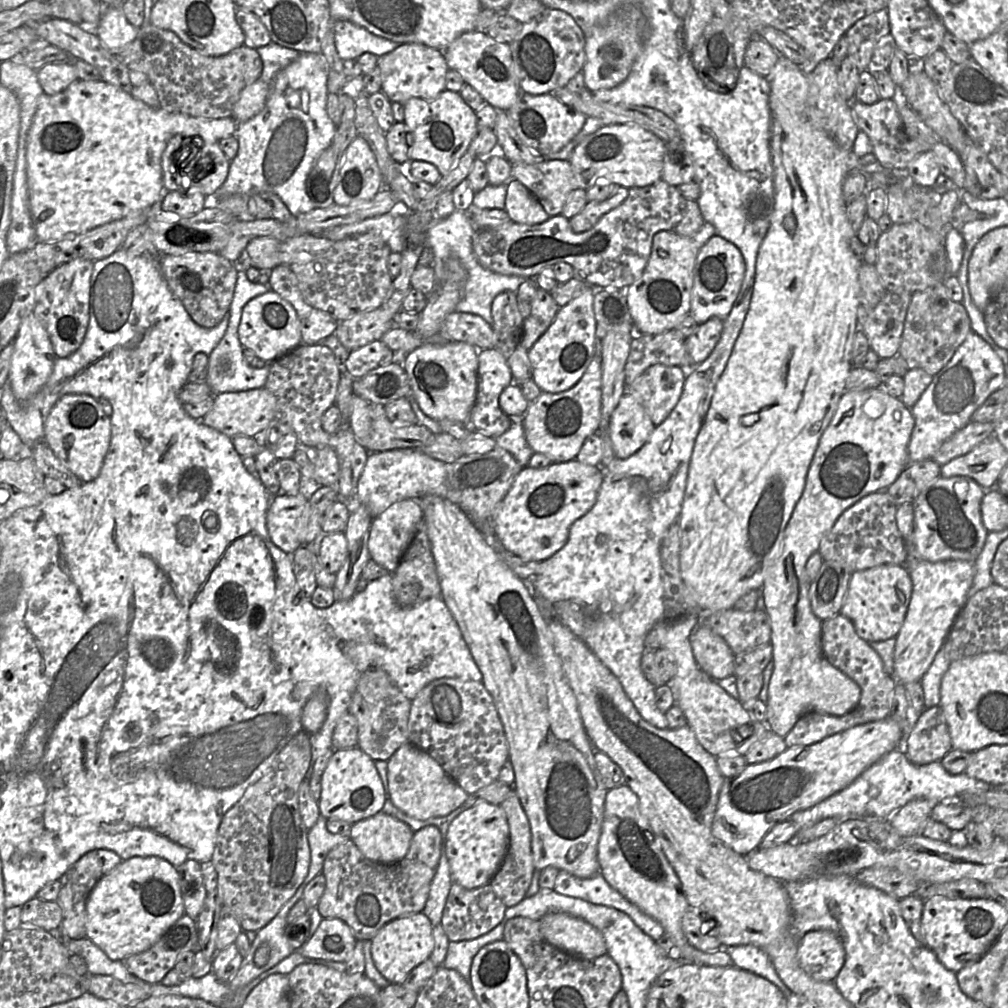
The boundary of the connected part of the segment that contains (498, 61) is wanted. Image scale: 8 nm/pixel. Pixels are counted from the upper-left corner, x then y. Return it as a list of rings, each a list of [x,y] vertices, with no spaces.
[[[467,31],[460,34],[445,50],[444,57],[449,69],[457,71],[465,84],[481,94],[485,103],[496,109],[508,110],[519,98],[519,87],[511,49],[508,43],[498,42],[487,33]]]

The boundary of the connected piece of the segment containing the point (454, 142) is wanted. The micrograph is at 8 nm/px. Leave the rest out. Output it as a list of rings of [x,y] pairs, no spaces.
[[[445,89],[436,98],[410,98],[404,103],[404,123],[410,133],[409,161],[433,164],[441,176],[448,174],[468,147],[477,129],[475,111],[465,103],[459,92]]]

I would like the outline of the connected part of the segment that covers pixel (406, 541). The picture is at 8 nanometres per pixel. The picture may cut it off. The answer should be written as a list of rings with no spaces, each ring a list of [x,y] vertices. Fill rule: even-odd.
[[[403,499],[393,503],[372,521],[368,540],[370,558],[387,571],[393,572],[422,523],[423,511],[415,500]]]

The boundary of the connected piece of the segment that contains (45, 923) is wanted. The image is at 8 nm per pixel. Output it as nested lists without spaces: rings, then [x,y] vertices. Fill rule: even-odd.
[[[34,897],[21,907],[22,926],[40,927],[46,931],[59,930],[62,908],[59,902],[45,901]]]

